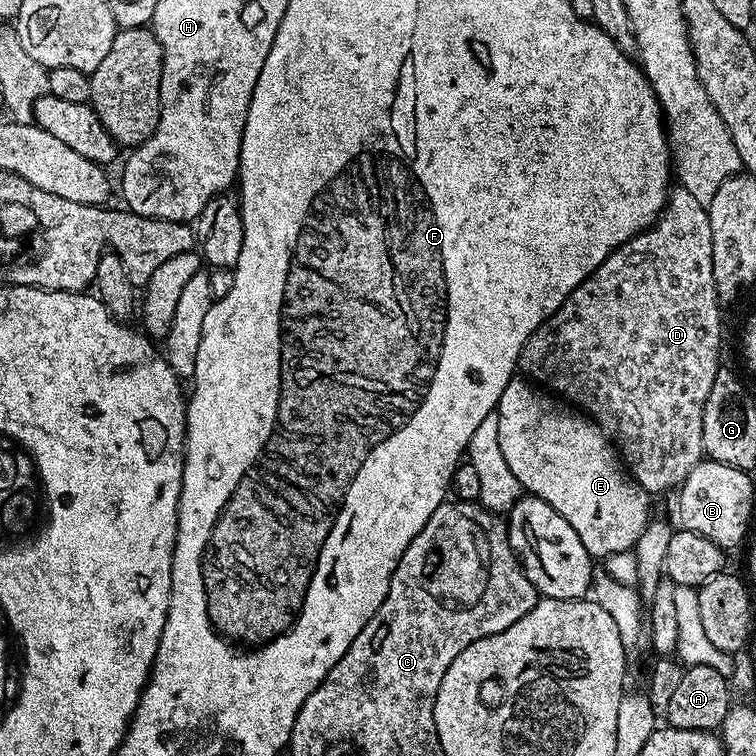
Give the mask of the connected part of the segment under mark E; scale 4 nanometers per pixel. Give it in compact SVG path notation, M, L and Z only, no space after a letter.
M513 378L506 390L502 390L495 412L498 416L498 443L511 473L518 478L527 495L546 502L555 512L562 514L570 526L574 526L589 556L603 558L635 549L638 538L642 538L642 530L646 530L653 515L648 505L650 494L628 475L612 441L604 435L595 420L573 410L555 395L524 378Z

